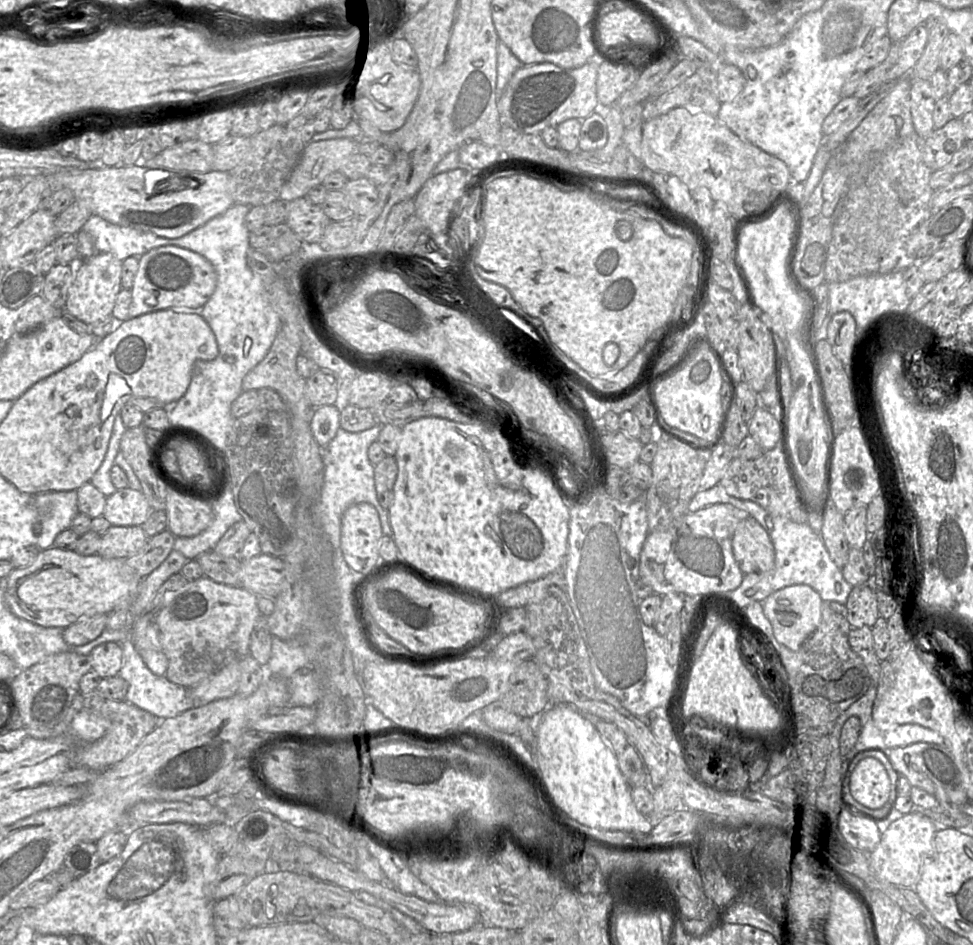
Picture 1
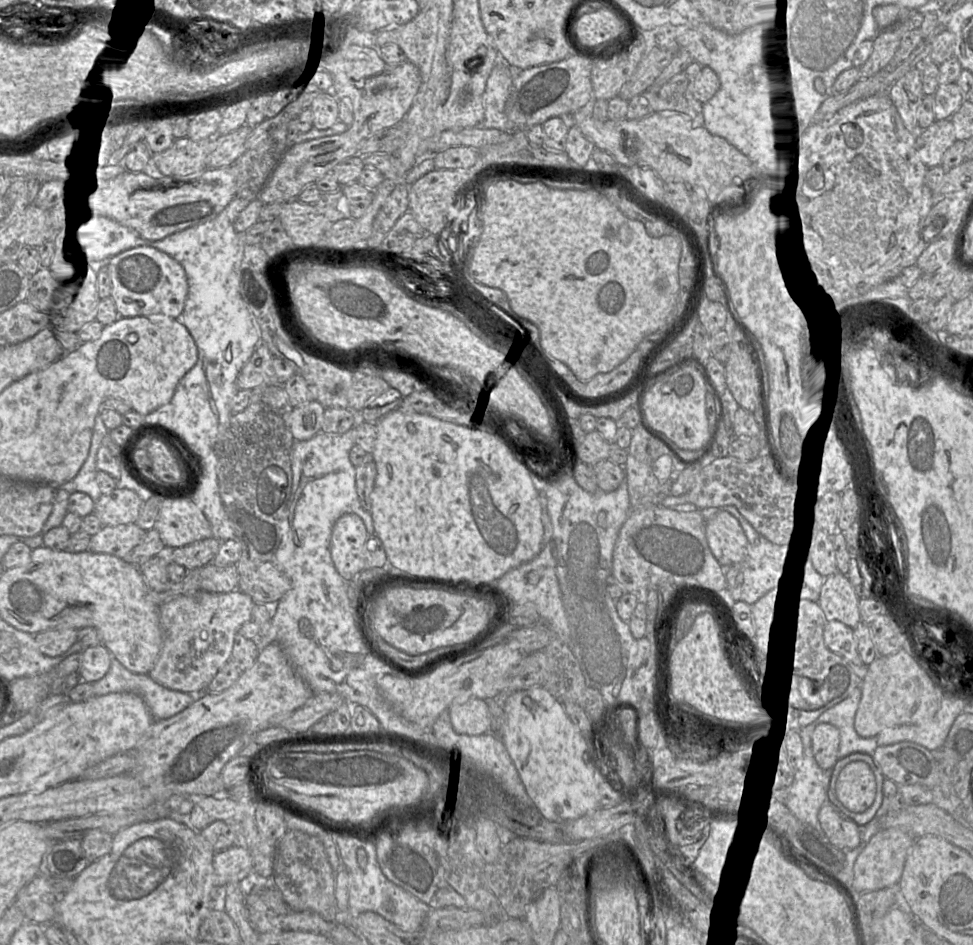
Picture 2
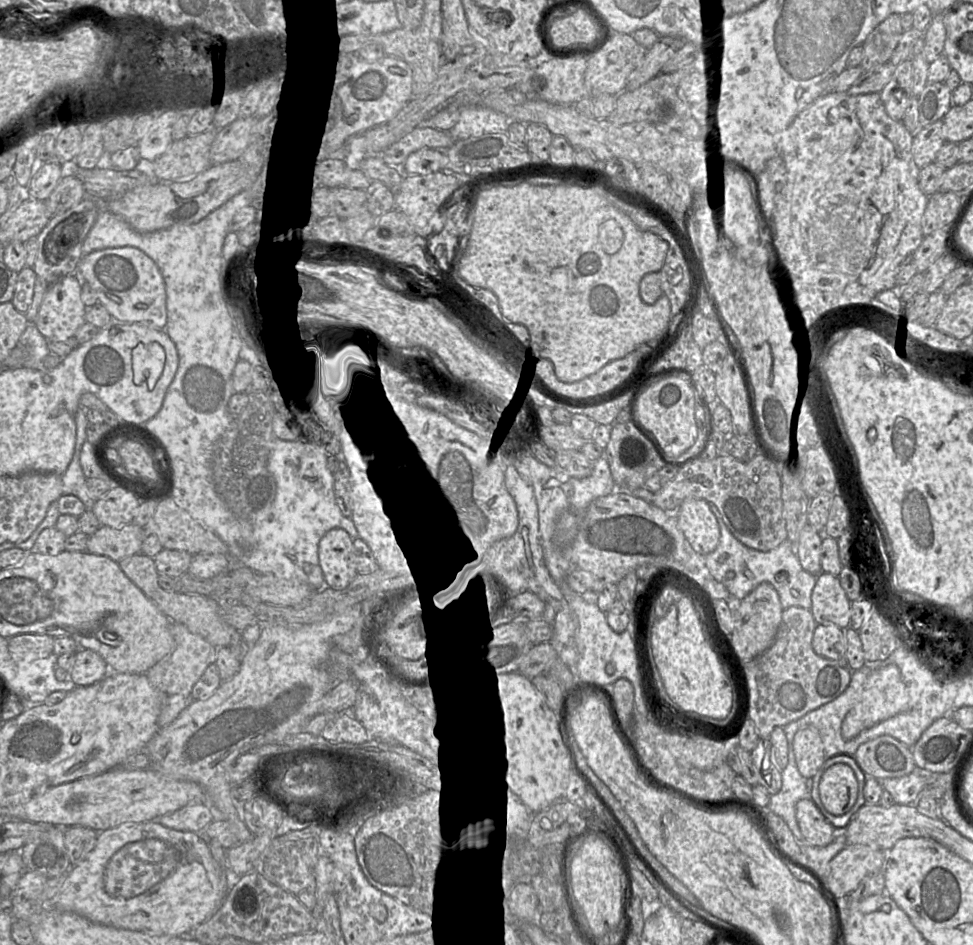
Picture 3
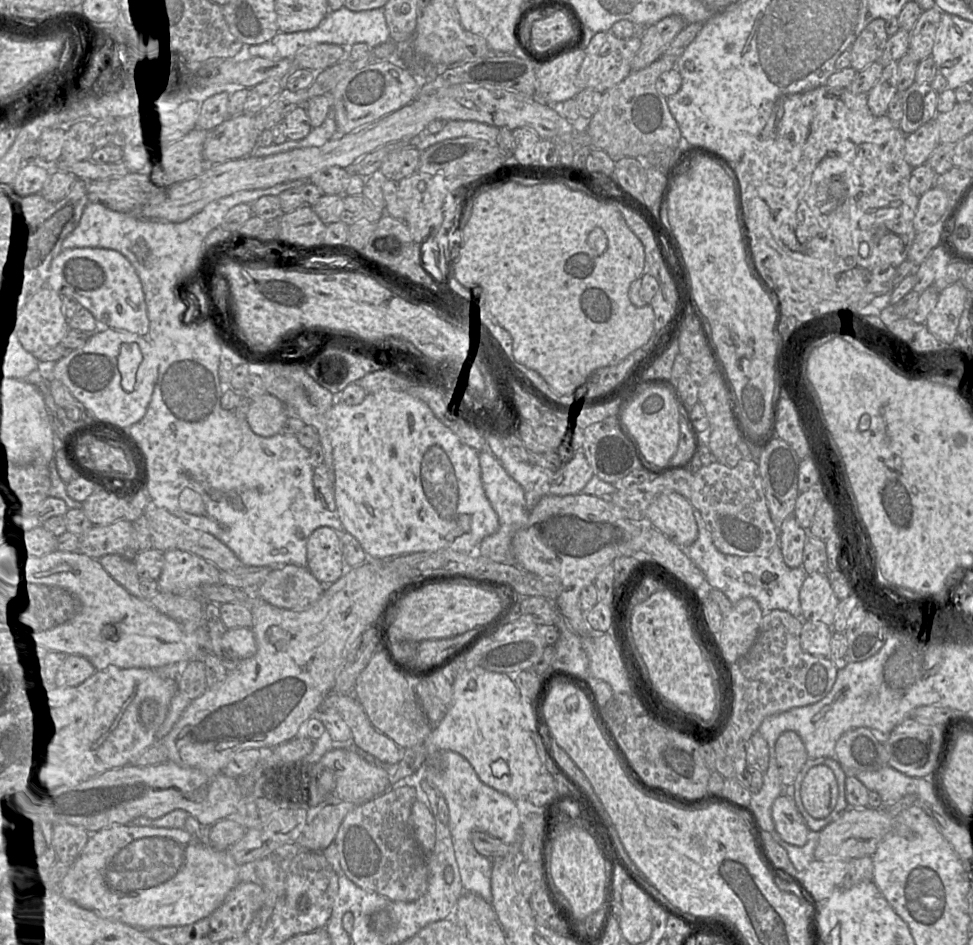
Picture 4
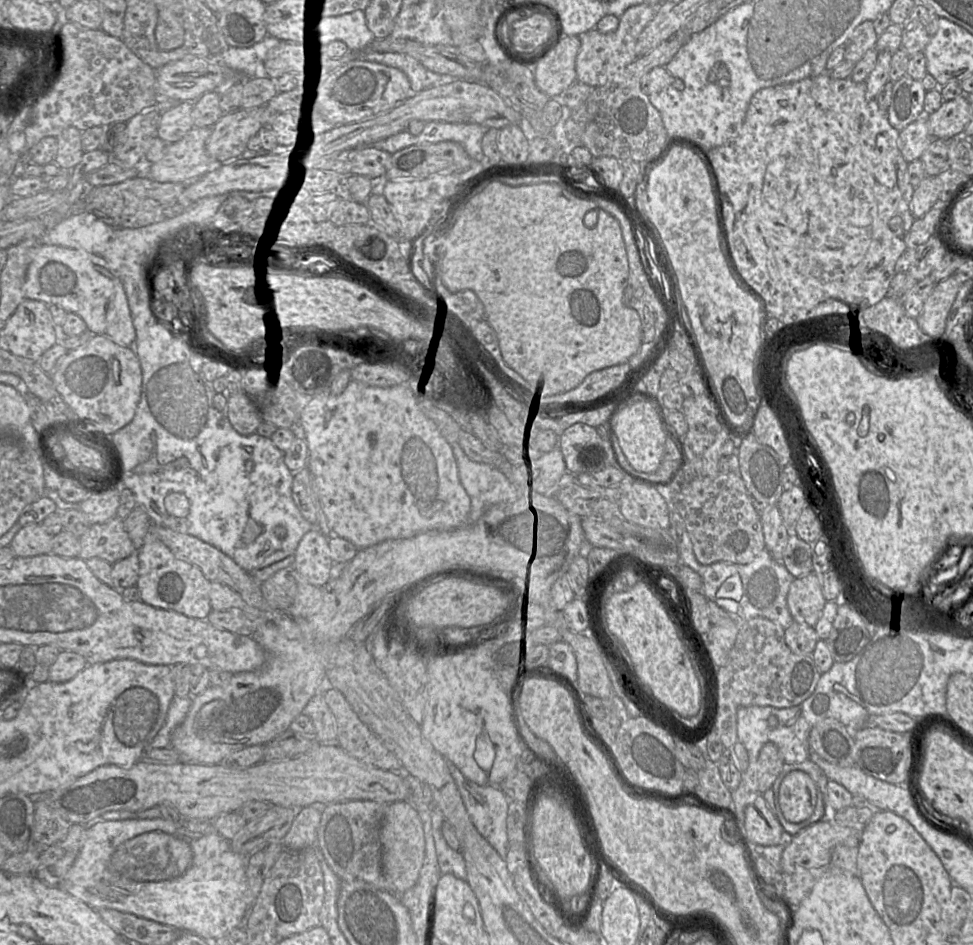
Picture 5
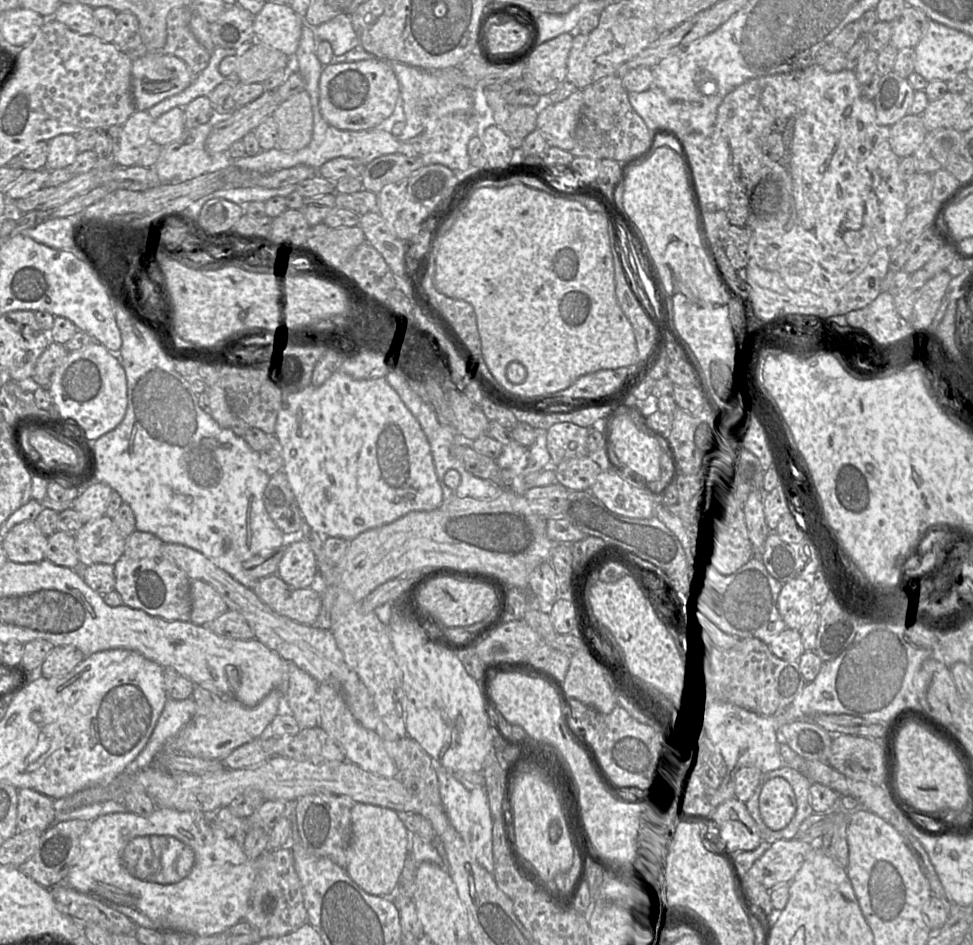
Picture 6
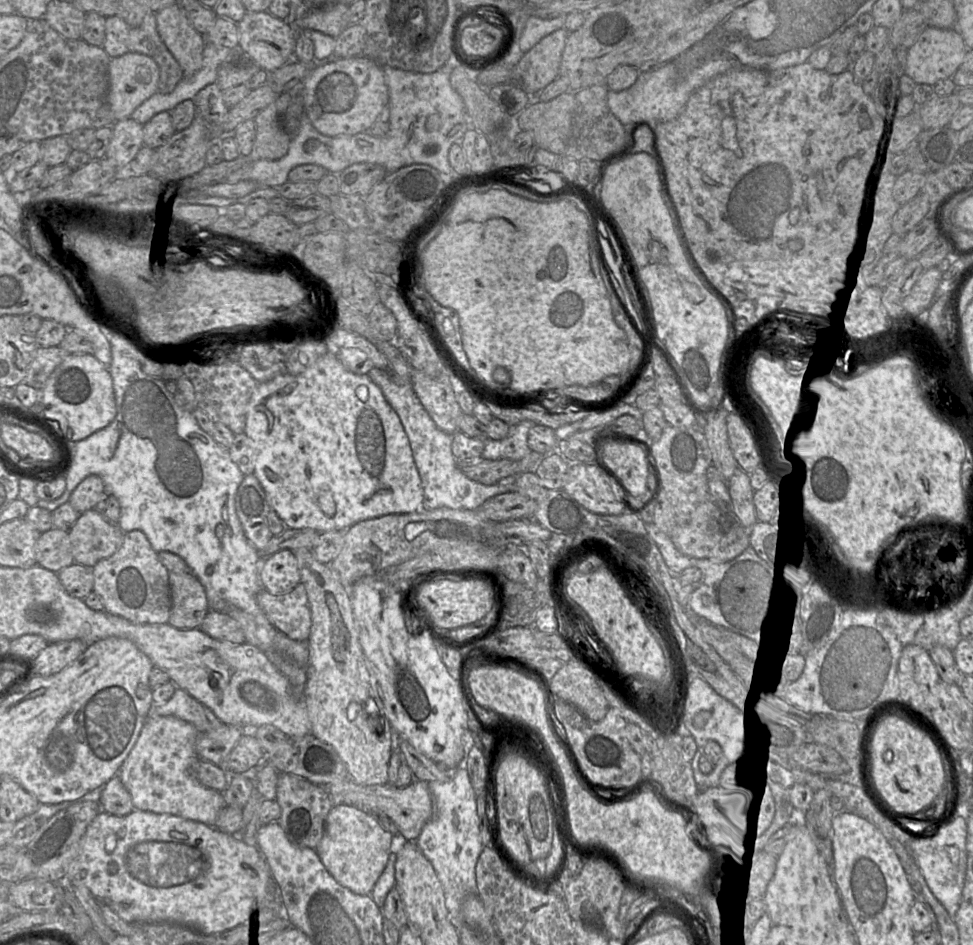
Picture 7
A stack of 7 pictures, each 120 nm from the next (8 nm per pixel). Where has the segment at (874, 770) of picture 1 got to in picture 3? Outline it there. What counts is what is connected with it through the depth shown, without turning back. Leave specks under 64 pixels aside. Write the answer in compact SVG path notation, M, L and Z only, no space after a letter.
M836 755L826 759L817 773L810 778L810 799L838 831L844 831L856 812L865 804L865 779L866 776L854 757L848 755Z

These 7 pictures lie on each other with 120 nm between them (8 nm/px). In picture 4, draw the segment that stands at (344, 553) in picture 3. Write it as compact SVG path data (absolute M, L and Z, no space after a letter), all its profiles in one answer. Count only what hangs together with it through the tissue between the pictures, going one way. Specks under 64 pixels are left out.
M320 527L307 542L306 568L323 585L336 582L346 571L340 534L330 527Z

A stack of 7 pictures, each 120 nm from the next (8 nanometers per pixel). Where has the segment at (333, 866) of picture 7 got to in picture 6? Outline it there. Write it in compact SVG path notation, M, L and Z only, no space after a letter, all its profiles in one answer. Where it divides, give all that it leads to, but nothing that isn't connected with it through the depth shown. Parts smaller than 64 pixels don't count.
M356 803L351 811L351 840L345 852L345 871L365 892L393 901L410 853L411 834L397 811Z

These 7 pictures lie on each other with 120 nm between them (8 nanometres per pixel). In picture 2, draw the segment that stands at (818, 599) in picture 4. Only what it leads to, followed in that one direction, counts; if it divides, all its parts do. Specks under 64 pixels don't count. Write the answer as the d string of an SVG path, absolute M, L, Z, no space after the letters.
M836 573L822 588L822 610L827 621L839 621L851 628L860 622L859 601L847 576Z

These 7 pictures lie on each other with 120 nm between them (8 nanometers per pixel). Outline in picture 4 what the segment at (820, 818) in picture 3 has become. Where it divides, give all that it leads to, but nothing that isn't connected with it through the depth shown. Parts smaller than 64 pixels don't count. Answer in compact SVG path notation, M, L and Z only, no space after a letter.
M779 796L772 805L771 816L774 830L784 843L803 846L812 837L793 798Z

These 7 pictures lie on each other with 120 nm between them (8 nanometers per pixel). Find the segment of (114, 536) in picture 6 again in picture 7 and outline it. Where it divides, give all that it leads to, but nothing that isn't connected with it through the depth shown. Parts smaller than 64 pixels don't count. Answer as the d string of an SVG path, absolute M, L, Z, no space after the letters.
M94 509L79 514L68 534L74 563L87 567L93 567L100 560L112 556L120 548L124 537L124 532L117 525L109 522L103 513Z

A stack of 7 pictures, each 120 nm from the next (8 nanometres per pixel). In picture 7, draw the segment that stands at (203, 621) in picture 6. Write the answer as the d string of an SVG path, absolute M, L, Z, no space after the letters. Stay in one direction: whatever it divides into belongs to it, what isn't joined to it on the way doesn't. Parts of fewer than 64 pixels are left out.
M170 572L172 606L167 623L176 628L199 628L211 610L206 590L193 572Z

